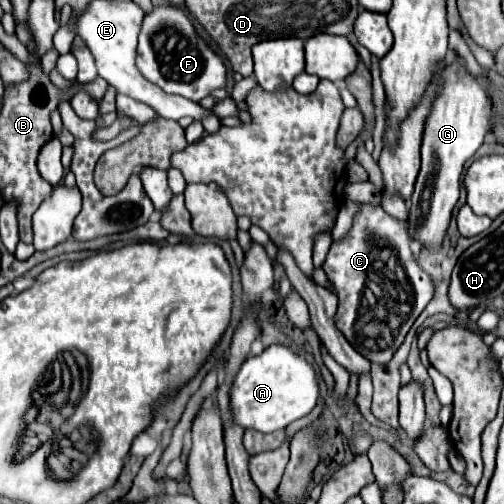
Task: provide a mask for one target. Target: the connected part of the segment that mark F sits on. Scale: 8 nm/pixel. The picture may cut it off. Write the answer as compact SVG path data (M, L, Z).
M159 6L145 16L139 34L137 66L149 82L157 84L167 94L177 94L193 102L199 102L209 96L211 90L225 86L223 60L197 36L189 14L175 6Z

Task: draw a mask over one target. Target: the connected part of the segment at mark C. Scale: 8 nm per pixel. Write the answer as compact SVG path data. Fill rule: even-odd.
M363 204L361 212L353 218L353 228L347 238L339 244L331 244L323 270L339 296L335 326L339 326L359 354L379 364L391 360L435 294L433 278L421 268L419 258L413 254L413 238L407 226L391 218L383 208L369 204Z

